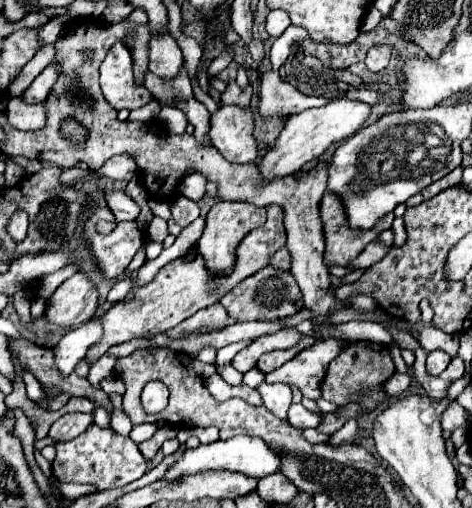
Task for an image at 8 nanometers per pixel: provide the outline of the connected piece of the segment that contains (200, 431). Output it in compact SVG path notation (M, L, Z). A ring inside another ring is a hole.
M192 427L192 435L196 435L200 443L212 443L218 439L218 427Z

